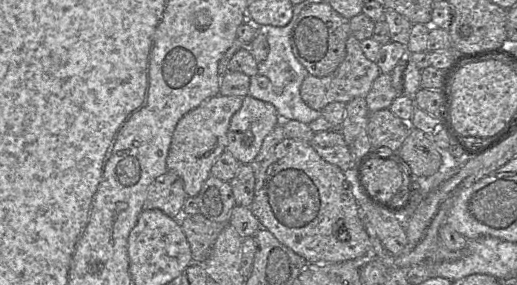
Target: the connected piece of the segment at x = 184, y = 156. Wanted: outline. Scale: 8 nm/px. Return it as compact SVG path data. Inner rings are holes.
M217 95L185 114L177 123L166 159L168 172L178 174L188 197L198 196L211 176L211 168L227 149L227 132L232 116L241 108L244 97Z

